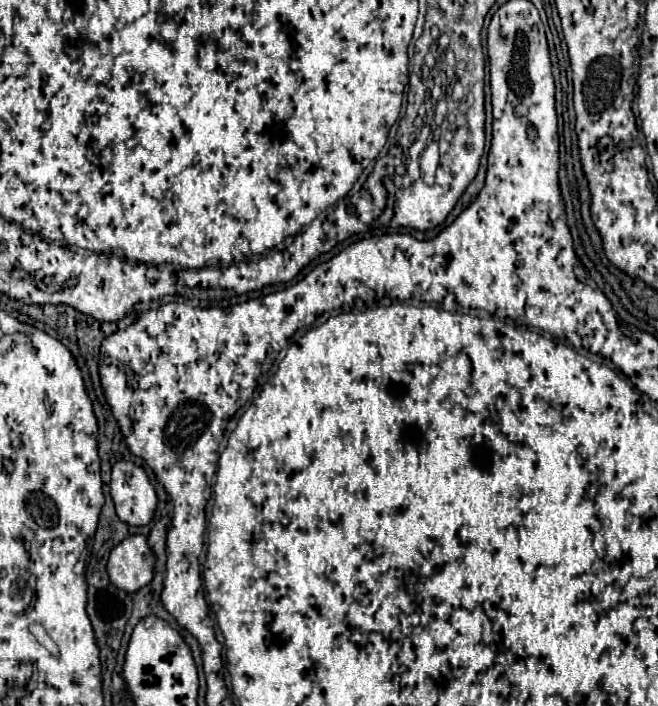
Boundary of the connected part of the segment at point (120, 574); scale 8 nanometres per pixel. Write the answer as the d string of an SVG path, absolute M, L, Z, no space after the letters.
M128 536L110 552L106 572L116 588L136 592L152 580L154 562L146 536Z

